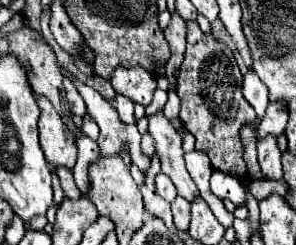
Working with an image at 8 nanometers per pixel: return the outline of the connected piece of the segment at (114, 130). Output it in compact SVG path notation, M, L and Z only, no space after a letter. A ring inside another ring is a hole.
M62 69L62 75L70 77L74 81L74 85L78 87L80 95L86 101L88 113L92 115L92 119L98 123L100 127L100 137L98 137L98 149L100 149L100 157L108 157L108 155L116 155L122 145L126 143L130 147L130 157L134 161L134 165L140 171L148 171L150 167L150 159L140 151L140 133L136 125L124 125L116 113L116 109L112 107L110 101L106 101L98 91L94 91L92 87L84 85L82 81L74 79L70 73L66 73Z

